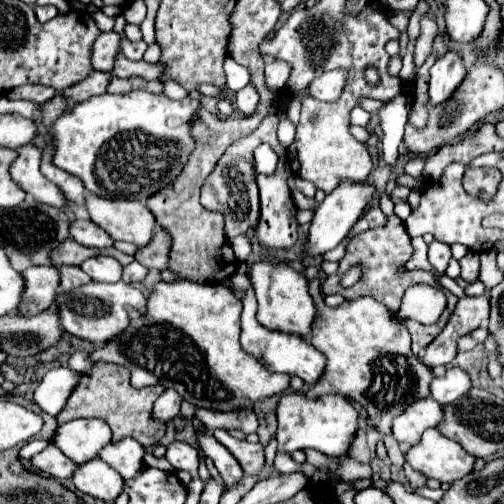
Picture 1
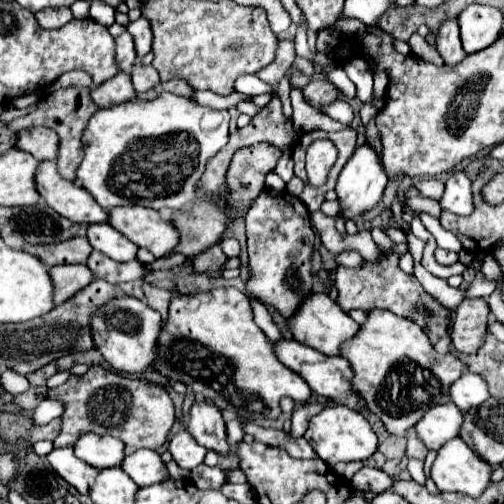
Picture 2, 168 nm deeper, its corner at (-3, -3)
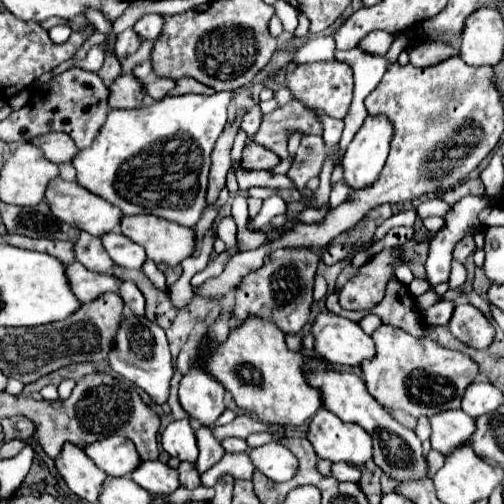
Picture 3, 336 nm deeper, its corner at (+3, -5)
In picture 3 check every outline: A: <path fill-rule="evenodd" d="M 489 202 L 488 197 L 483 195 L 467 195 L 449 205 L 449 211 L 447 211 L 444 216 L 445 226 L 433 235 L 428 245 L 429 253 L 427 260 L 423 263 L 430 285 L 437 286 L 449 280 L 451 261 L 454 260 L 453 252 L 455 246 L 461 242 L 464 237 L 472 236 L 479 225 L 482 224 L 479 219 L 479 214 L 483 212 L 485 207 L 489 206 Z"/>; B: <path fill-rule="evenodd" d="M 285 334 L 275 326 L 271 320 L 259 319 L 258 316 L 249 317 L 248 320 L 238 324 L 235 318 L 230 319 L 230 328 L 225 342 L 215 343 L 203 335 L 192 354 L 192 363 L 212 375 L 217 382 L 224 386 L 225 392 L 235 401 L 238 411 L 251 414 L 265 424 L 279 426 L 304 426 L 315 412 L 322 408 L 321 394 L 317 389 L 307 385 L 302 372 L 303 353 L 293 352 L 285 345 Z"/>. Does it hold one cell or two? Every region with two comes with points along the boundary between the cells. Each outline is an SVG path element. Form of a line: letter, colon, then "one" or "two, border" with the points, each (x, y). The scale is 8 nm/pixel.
A: one
B: one

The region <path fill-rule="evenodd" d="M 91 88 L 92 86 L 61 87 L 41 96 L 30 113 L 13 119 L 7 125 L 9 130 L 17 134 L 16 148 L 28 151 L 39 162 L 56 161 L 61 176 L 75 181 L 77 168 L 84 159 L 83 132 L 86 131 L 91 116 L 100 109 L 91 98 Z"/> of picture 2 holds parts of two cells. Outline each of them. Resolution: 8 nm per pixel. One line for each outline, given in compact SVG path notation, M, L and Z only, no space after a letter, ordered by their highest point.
M92 86L61 87L61 89L57 89L57 91L52 93L45 93L45 95L41 96L38 103L32 107L30 113L18 119L13 119L7 125L9 130L16 134L34 127L48 127L56 131L60 140L59 156L56 159L58 171L63 178L70 181L75 181L77 168L79 168L80 163L84 159L83 132L86 131L91 116L100 109L98 104L95 104L91 98L91 88Z
M34 127L17 134L16 148L23 148L39 162L56 161L59 156L60 140L56 131L48 127Z

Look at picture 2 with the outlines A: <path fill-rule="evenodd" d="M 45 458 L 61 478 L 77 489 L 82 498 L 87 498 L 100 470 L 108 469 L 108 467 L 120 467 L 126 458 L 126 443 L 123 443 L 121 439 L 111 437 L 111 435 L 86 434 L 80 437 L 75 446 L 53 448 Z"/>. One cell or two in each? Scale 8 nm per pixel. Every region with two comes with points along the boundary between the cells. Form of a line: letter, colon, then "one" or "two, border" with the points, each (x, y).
A: two, border (74, 446), (73, 451), (76, 455), (99, 470)

